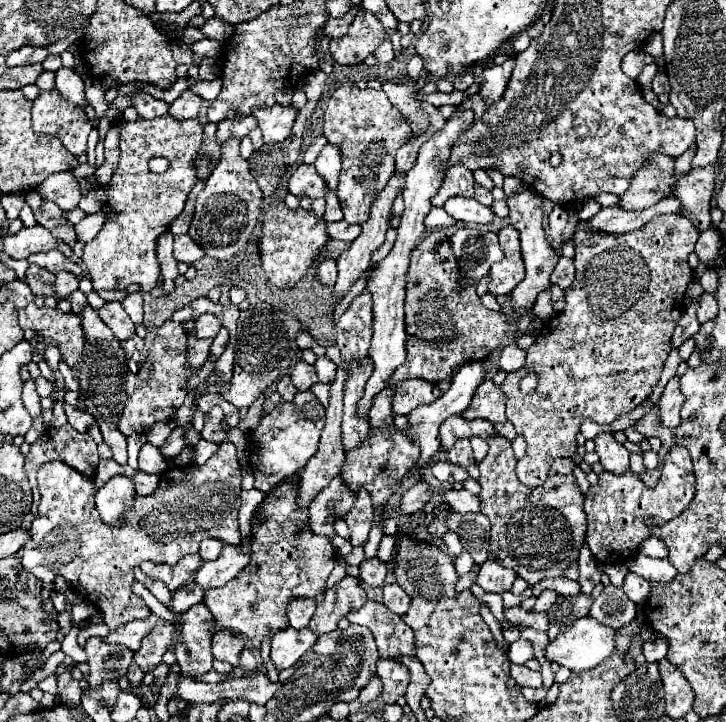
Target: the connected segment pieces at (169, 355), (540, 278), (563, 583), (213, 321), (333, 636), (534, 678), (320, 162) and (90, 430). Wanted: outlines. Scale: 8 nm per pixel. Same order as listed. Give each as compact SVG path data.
M168 320L158 332L156 332L156 340L150 348L148 360L142 364L140 372L136 374L136 390L134 394L128 398L122 418L120 418L120 432L124 436L130 434L146 434L152 424L156 422L166 422L172 420L176 410L182 406L182 398L186 396L186 384L188 378L192 374L196 374L196 370L186 370L184 362L186 362L186 342L188 342L188 334L182 328L180 322Z
M524 190L520 194L514 194L512 198L508 198L508 208L510 208L510 222L512 226L520 232L520 240L522 240L522 258L524 258L524 266L526 266L526 278L512 290L510 300L512 300L512 310L516 314L516 318L526 316L538 294L542 290L550 288L550 274L556 268L556 262L560 260L560 254L550 246L542 220L544 220L544 212L542 212L542 196L536 194L534 190Z
M544 578L534 586L534 596L540 596L540 590L556 590L562 596L576 596L580 592L580 584L568 578Z
M200 314L196 318L194 332L196 332L198 340L204 340L204 338L216 338L220 328L222 328L222 322L214 314Z
M334 630L334 632L328 632L328 634L320 634L318 640L316 640L316 646L312 648L316 654L332 654L336 644L340 642L340 630Z
M512 664L512 668L510 668L510 676L516 680L518 686L530 686L530 688L540 688L540 686L542 686L540 672L534 672L534 670L526 668L526 666Z
M326 144L320 152L320 156L316 158L314 166L318 170L318 174L322 174L322 178L326 180L328 188L334 192L336 186L338 186L338 174L340 174L340 148L334 146L334 144Z
M64 404L64 412L66 412L68 424L72 428L76 428L78 432L86 432L88 436L94 438L96 444L102 444L102 434L100 434L100 428L96 426L96 420L92 418L92 414L82 412L82 410L78 410L76 406L70 406L70 404Z

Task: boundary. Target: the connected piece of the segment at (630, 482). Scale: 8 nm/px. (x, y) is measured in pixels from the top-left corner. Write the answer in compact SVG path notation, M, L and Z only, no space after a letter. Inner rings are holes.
M672 448L664 460L659 484L653 489L642 486L642 480L634 472L616 476L612 472L602 472L598 484L590 486L584 500L584 510L588 516L588 534L586 542L594 558L602 564L626 562L634 556L640 544L652 536L648 530L650 524L664 526L668 520L682 514L682 510L694 498L694 472L692 458L686 448Z

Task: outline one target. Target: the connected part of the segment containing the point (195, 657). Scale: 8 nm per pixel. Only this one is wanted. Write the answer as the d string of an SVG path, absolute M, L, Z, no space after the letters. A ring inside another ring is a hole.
M196 604L192 606L188 612L184 612L180 616L180 632L176 636L176 644L172 646L172 652L178 658L178 666L182 670L182 674L206 674L208 670L212 670L212 614L208 612L208 608L204 604Z

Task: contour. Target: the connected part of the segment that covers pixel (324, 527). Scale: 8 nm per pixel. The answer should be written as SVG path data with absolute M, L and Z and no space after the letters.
M336 476L326 490L322 490L308 506L308 526L314 534L334 536L334 520L338 516L346 516L354 506L356 496L344 486L344 482Z

